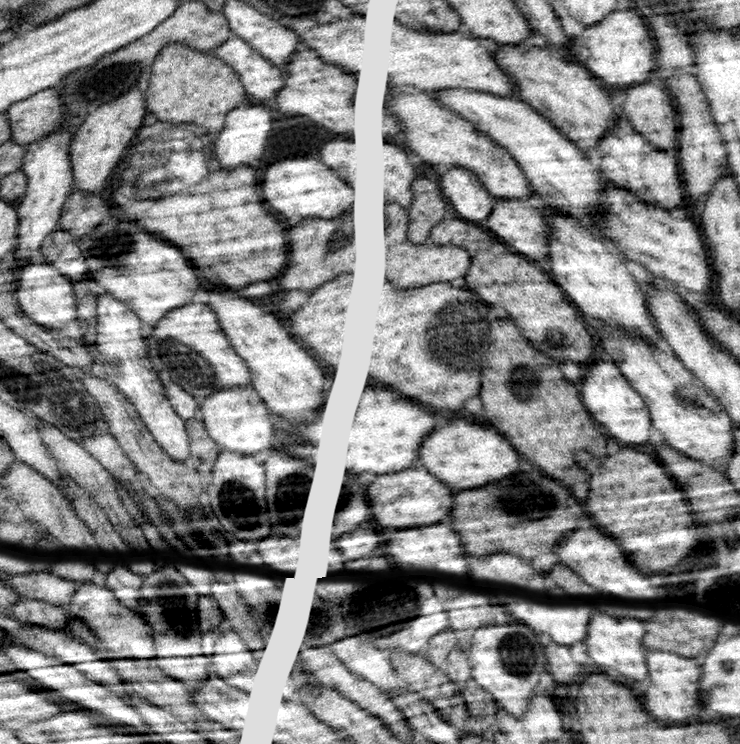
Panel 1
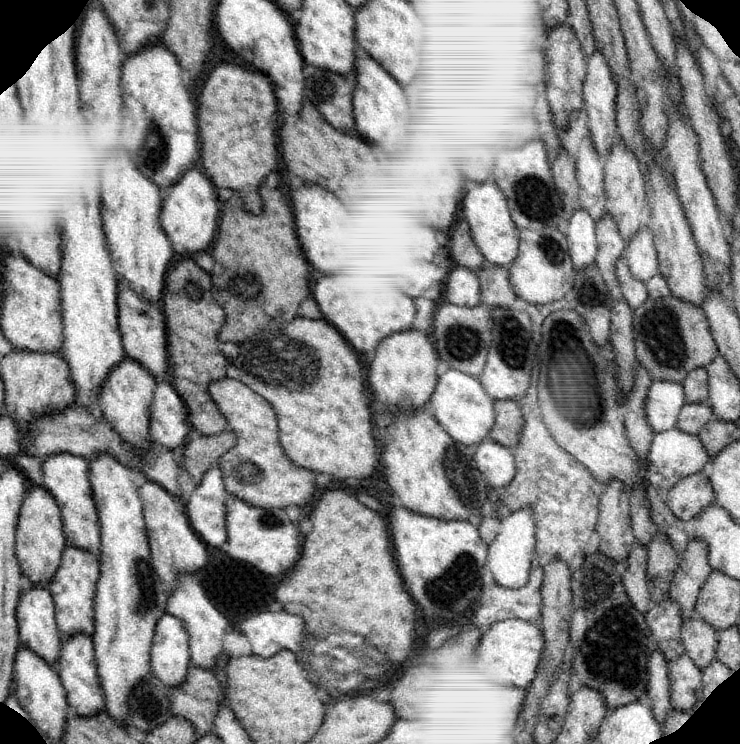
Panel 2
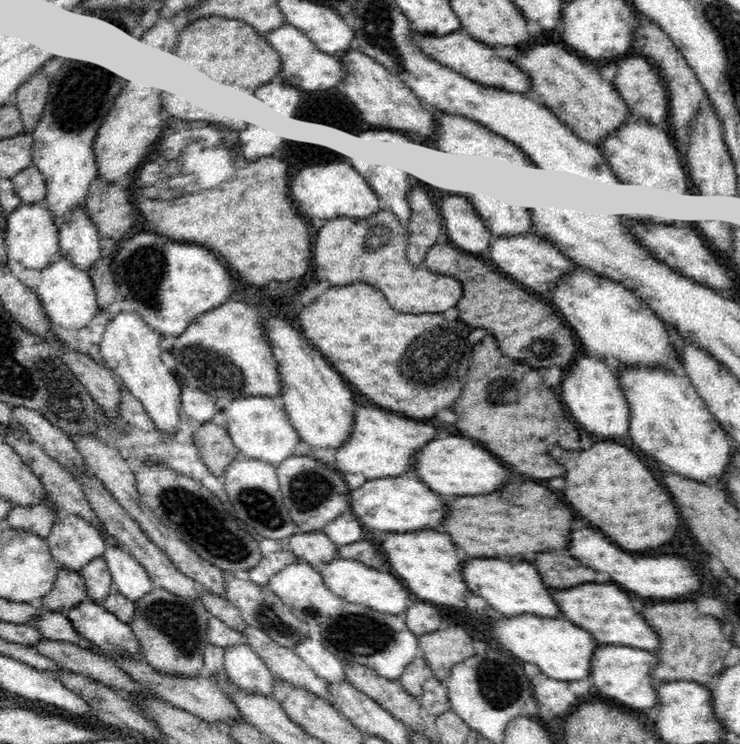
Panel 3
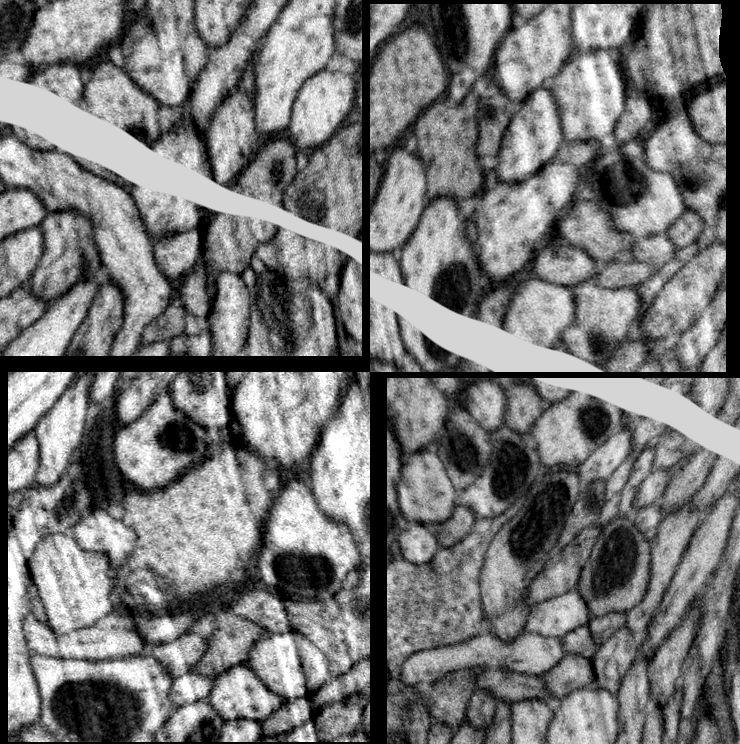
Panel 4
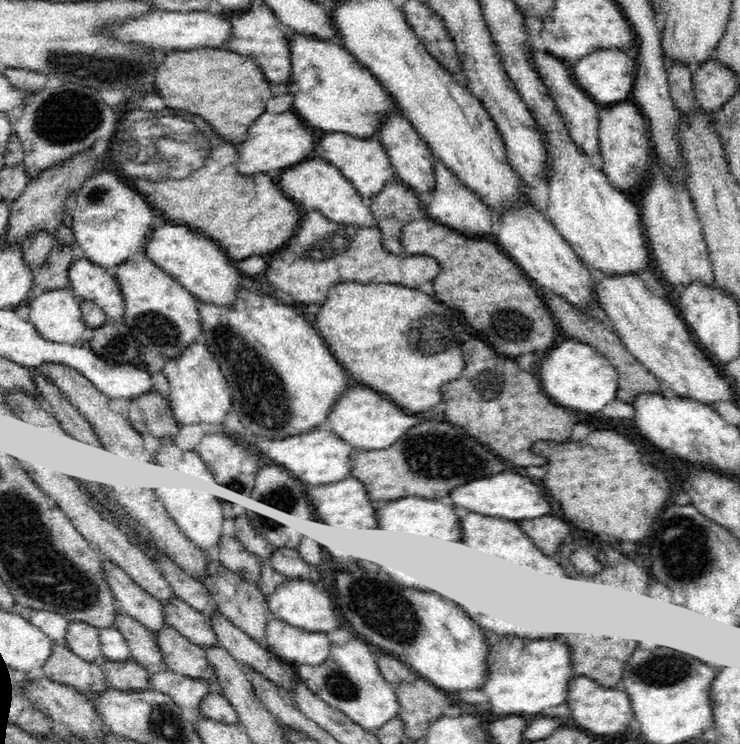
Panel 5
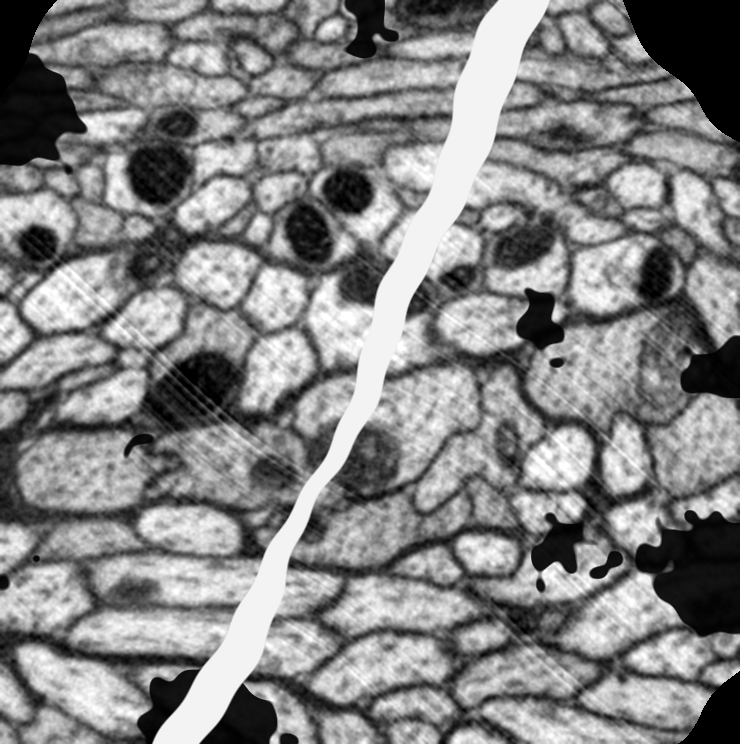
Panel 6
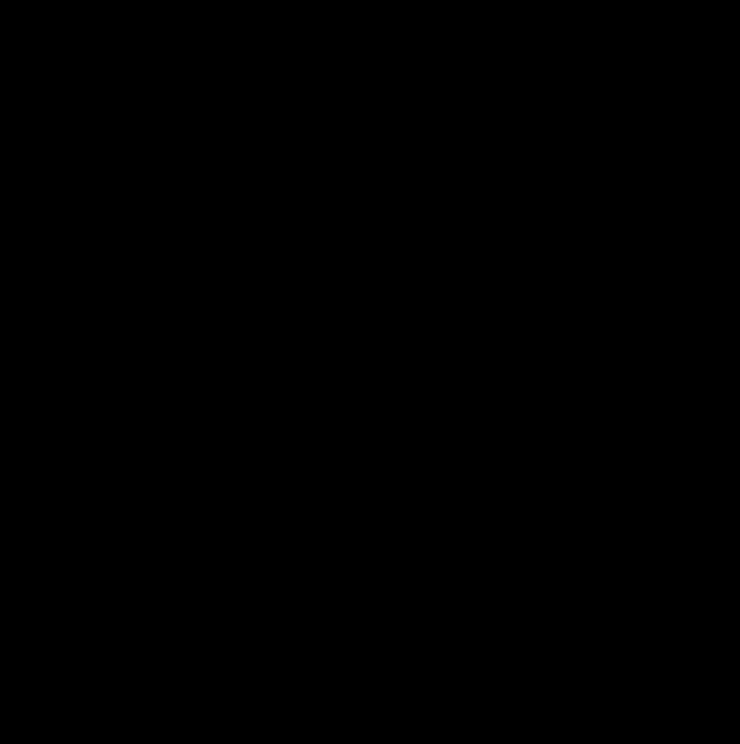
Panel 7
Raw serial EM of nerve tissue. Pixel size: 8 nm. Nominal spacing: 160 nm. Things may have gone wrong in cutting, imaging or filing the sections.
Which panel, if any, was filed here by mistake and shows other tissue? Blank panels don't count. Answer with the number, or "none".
none

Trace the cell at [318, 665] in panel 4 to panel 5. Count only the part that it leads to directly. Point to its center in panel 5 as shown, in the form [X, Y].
[56, 314]

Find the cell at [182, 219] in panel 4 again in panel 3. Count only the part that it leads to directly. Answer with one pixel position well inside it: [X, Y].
[461, 139]

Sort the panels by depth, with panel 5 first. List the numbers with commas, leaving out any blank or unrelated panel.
5, 6, 1, 3, 2, 4

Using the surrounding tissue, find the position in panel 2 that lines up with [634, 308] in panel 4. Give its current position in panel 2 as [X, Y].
[531, 162]

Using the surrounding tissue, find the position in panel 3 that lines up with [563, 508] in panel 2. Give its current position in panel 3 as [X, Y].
[132, 417]

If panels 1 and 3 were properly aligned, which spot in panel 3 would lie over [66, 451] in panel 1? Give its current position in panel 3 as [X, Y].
[56, 453]

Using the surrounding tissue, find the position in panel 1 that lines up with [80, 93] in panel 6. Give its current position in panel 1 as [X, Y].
[377, 733]

